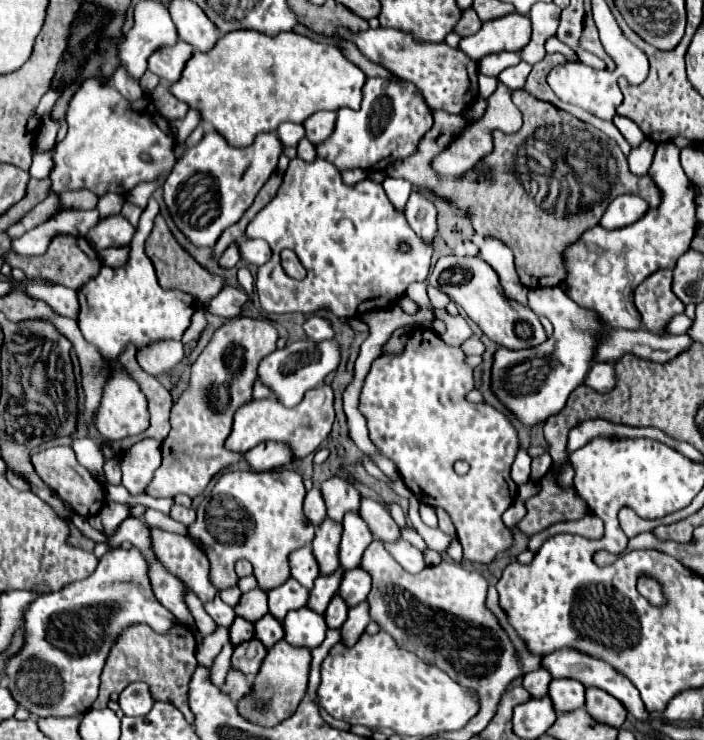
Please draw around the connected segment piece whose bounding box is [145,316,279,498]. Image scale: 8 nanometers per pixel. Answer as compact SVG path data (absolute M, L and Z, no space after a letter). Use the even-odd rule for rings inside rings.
M249 316L227 320L215 330L211 342L191 366L189 388L171 408L171 432L161 444L163 462L145 488L149 496L173 498L175 494L187 494L195 498L221 468L243 458L241 454L227 452L223 442L231 432L235 410L251 400L257 366L277 348L277 338L277 328L271 322Z

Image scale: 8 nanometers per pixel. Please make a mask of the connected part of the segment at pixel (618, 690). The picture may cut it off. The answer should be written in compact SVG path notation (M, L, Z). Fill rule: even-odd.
M559 650L553 654L547 654L541 658L541 668L545 668L551 678L571 678L571 680L579 680L585 688L601 688L605 692L609 692L611 696L619 698L619 702L623 702L623 706L627 708L629 714L633 714L637 720L647 720L649 712L643 706L643 700L639 696L639 690L629 682L629 678L625 678L623 674L619 674L613 666L607 666L603 662L597 662L595 658L587 658L585 654L577 654L577 650Z

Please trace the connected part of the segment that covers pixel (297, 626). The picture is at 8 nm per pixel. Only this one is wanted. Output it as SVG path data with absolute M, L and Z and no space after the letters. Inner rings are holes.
M307 608L293 610L283 620L285 636L283 640L295 648L317 648L325 640L327 624L321 614L315 614Z

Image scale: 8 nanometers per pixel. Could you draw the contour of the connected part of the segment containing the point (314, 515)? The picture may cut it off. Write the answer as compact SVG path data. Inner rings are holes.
M313 486L307 496L305 496L305 502L303 502L303 512L307 516L307 520L313 524L313 526L319 526L323 520L325 520L325 506L323 506L323 498L319 494L319 486Z

